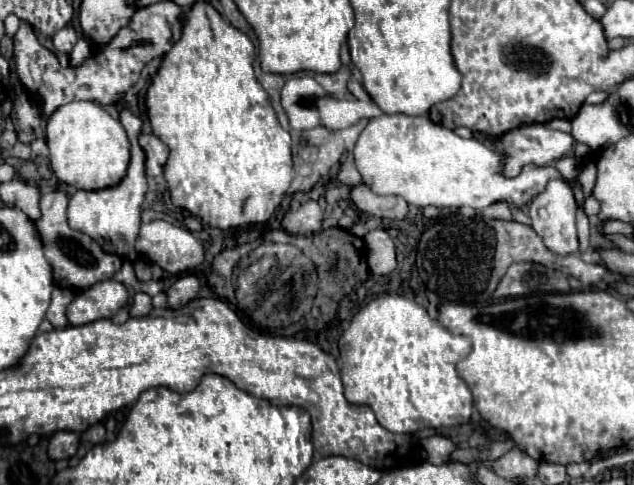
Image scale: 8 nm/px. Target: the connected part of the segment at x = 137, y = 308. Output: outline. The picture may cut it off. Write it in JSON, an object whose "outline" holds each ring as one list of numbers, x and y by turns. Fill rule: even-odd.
{"outline":[[137,293,137,295,133,297,133,305,131,305,131,309,129,309,129,315,131,315,131,317,145,317,145,315,151,313,151,309,153,309,151,297,145,295,145,293]]}

